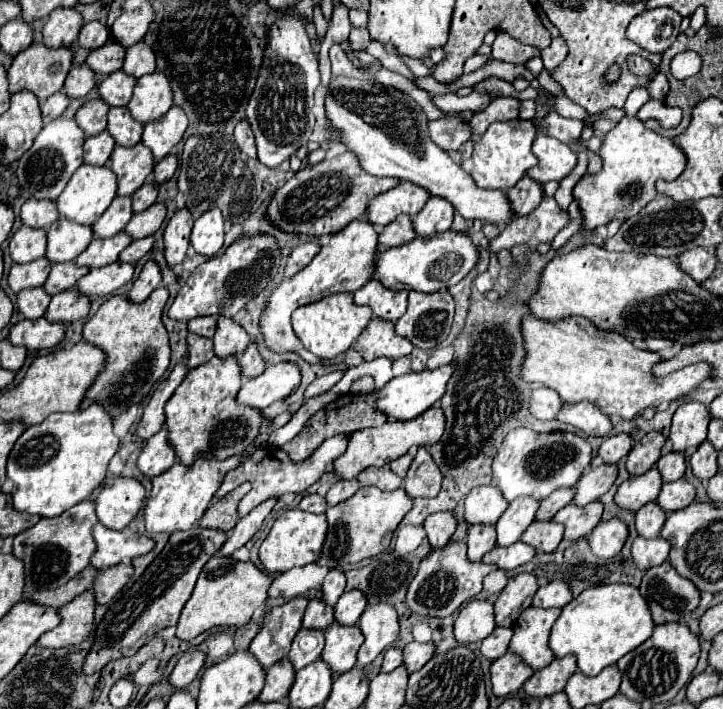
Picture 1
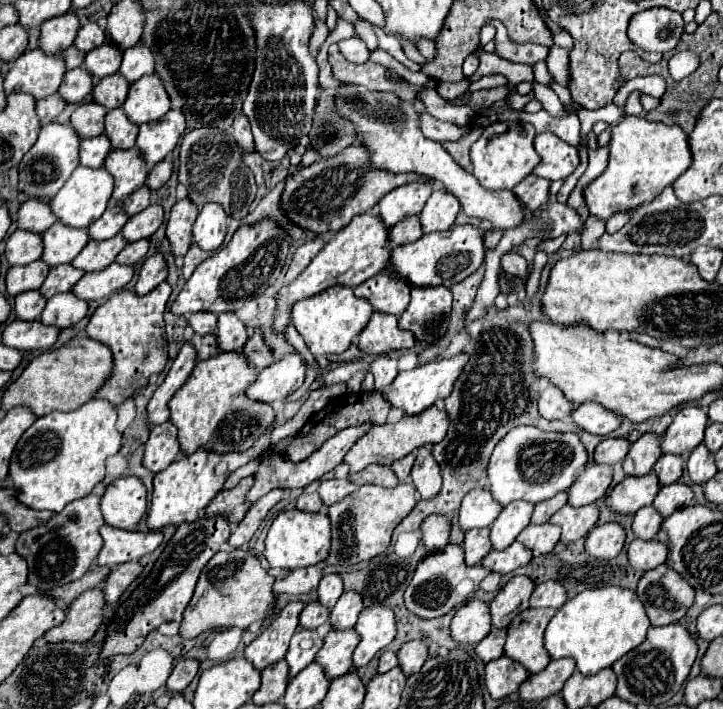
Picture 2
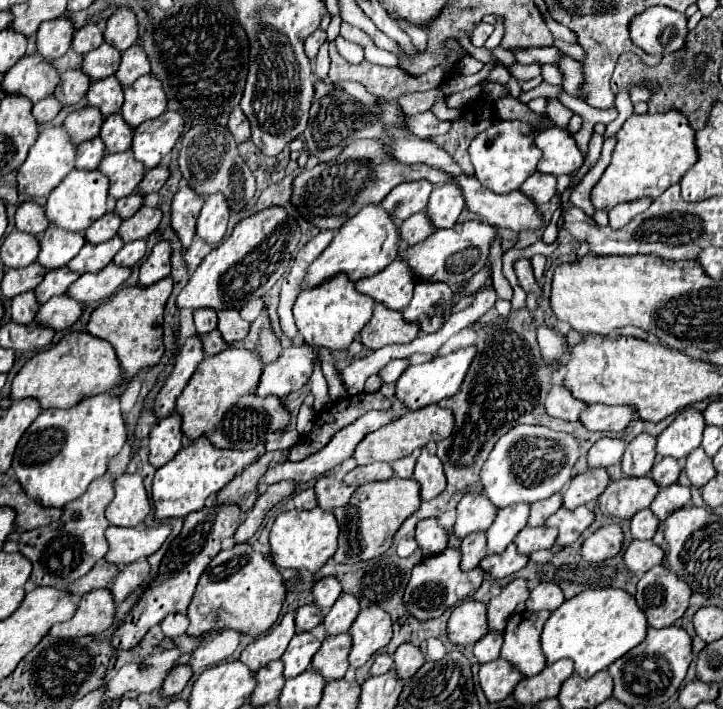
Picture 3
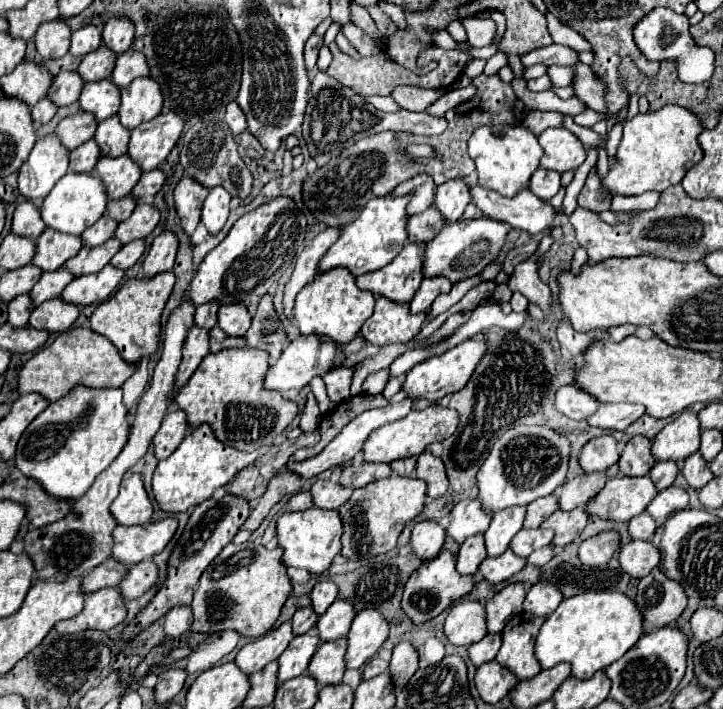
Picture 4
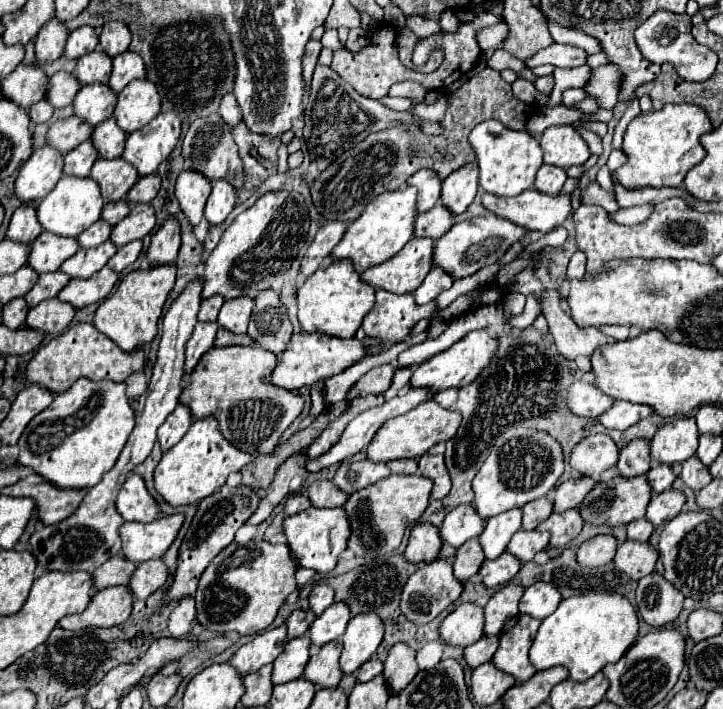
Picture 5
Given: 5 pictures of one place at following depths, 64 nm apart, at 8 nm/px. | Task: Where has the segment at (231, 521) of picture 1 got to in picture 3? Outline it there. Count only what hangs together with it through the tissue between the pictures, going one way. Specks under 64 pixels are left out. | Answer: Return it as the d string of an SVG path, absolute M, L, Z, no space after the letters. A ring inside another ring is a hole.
M288 448L288 450L274 450L274 452L266 452L264 456L260 456L254 464L244 468L224 490L218 492L218 500L216 502L218 504L236 502L242 508L242 512L252 508L256 498L260 496L260 478L266 474L266 470L274 468L276 464L286 462L290 450L292 448Z

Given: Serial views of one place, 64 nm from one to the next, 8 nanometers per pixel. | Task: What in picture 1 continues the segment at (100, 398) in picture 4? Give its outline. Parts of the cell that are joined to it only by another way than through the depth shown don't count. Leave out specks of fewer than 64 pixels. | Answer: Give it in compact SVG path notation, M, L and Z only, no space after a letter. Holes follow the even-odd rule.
M98 402L76 412L54 412L42 424L28 426L14 444L8 458L8 478L14 482L14 508L28 514L40 514L44 518L60 516L70 506L86 500L94 492L94 488L104 482L108 460L116 454L118 444L120 440L112 432L112 416Z

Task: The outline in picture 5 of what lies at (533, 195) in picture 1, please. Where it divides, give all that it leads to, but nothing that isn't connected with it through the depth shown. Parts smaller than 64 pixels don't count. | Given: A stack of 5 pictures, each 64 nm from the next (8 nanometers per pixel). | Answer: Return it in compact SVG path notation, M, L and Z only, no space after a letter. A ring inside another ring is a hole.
M542 164L536 174L536 190L544 194L558 194L566 182L566 170L554 168L550 164Z

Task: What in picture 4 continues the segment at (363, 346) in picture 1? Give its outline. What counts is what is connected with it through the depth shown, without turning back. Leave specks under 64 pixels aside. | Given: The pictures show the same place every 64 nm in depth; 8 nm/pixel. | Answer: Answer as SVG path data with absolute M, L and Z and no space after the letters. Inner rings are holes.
M378 296L374 314L364 322L360 332L368 342L378 346L404 344L418 334L424 318L424 312L412 314L408 302L392 302L384 296Z

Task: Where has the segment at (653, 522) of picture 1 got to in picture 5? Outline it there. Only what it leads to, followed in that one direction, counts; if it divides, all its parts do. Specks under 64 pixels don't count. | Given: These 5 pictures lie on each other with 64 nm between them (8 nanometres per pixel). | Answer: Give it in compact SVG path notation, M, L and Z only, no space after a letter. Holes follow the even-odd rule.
M640 518L640 520L634 520L626 526L628 530L628 540L636 540L636 542L646 542L654 530L652 524L648 524L646 518Z

